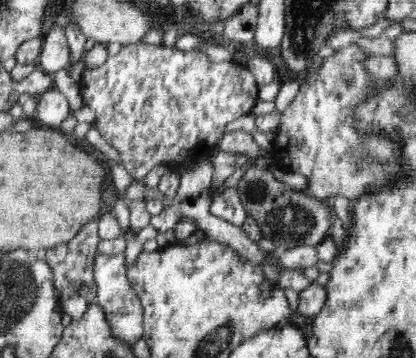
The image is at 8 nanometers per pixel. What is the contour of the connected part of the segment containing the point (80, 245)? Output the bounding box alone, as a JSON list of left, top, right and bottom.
[45,220,99,305]

